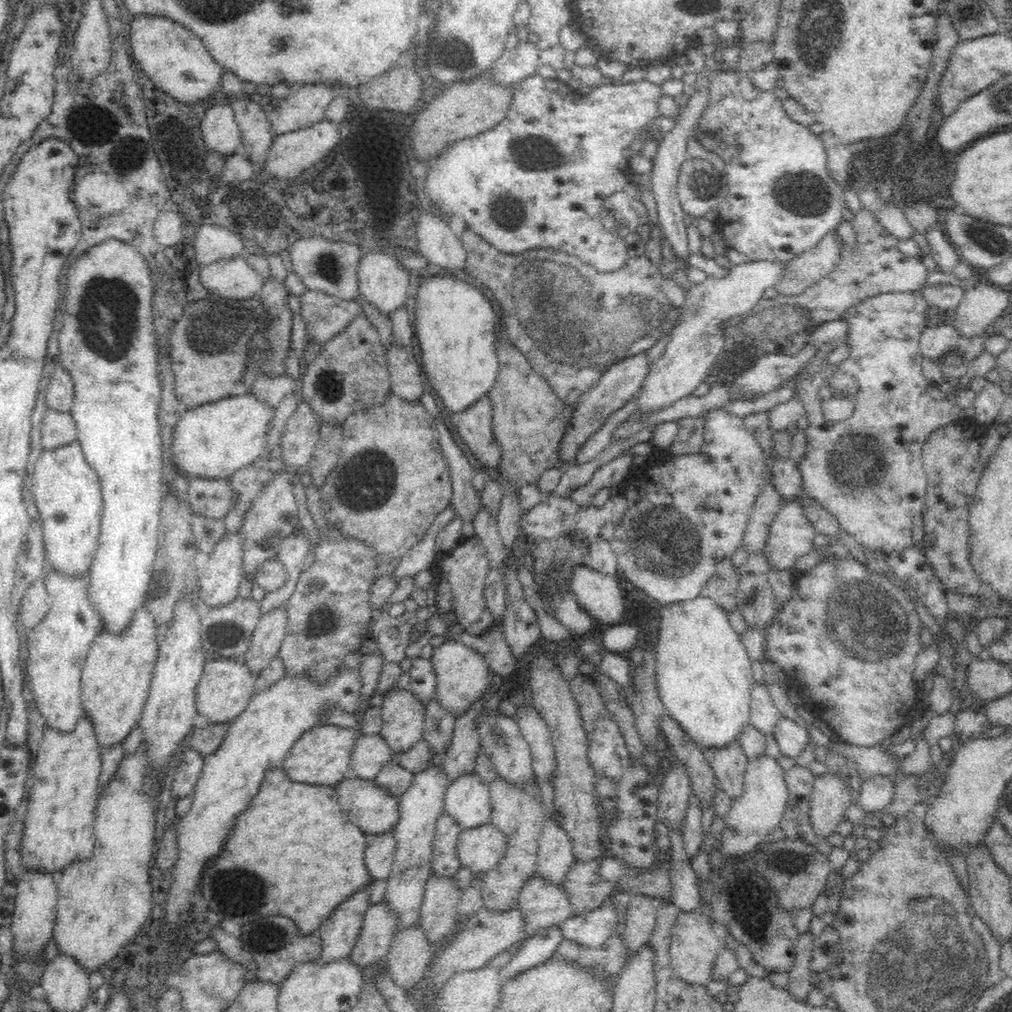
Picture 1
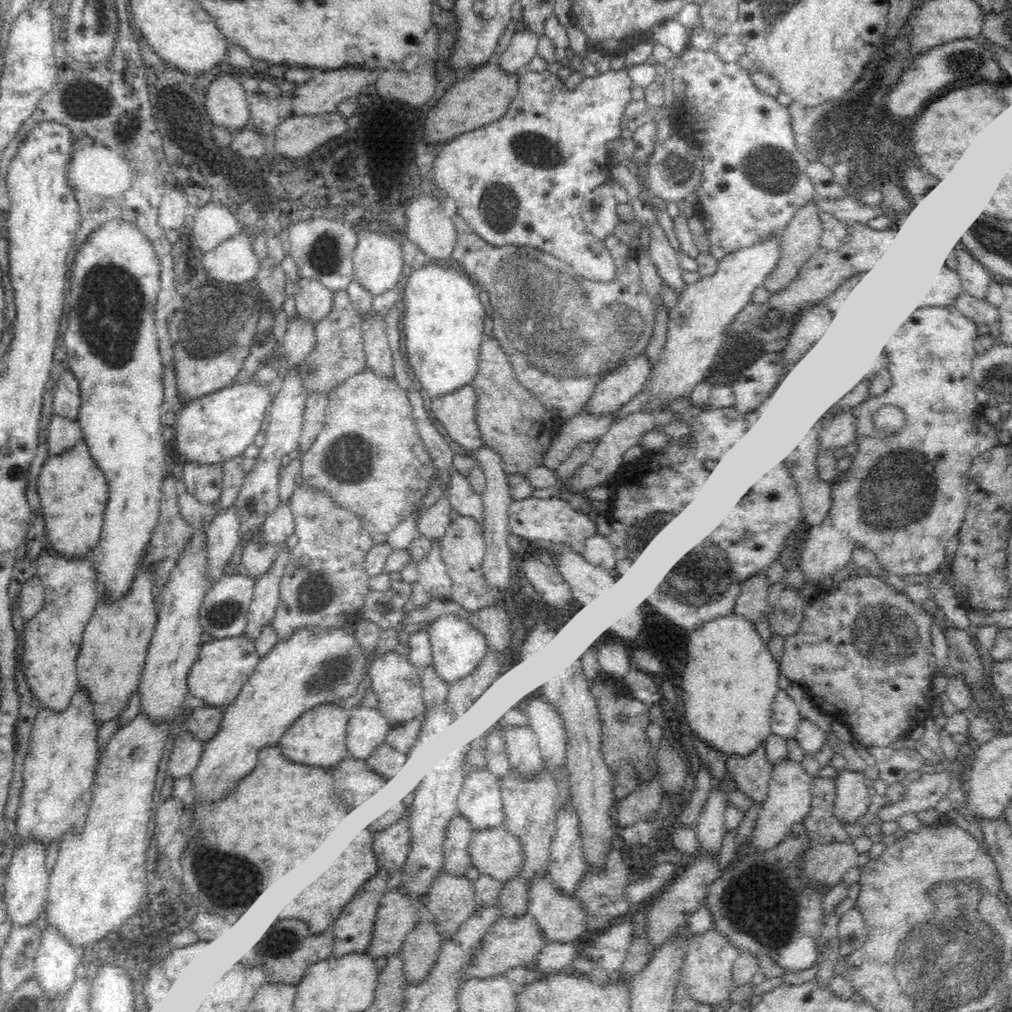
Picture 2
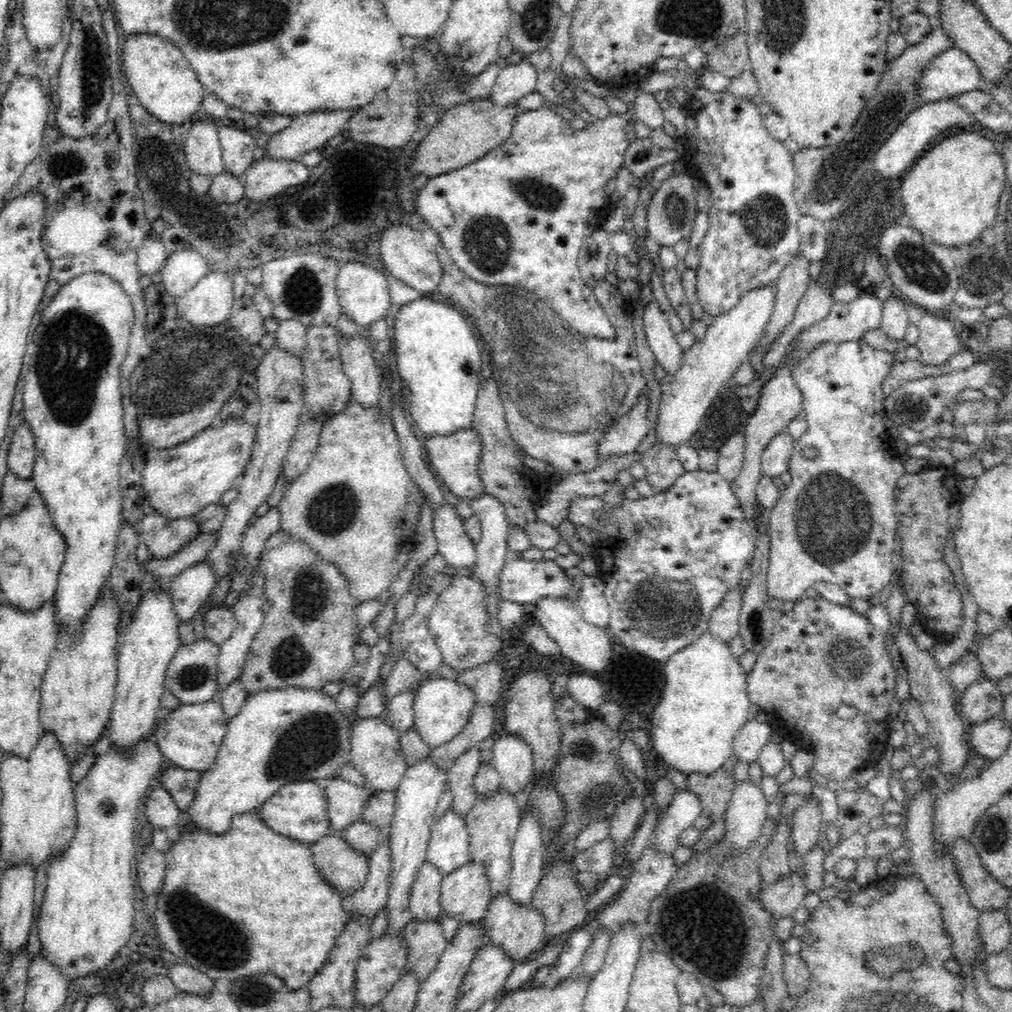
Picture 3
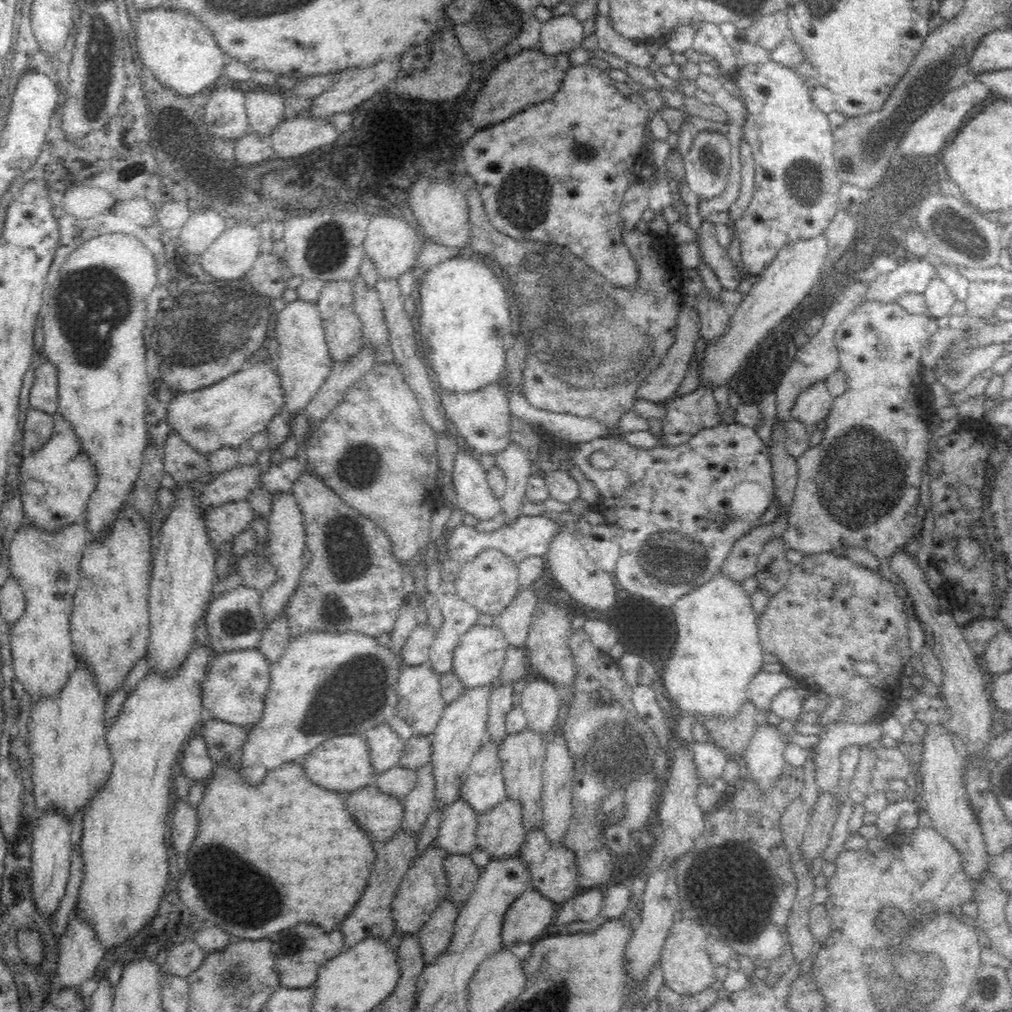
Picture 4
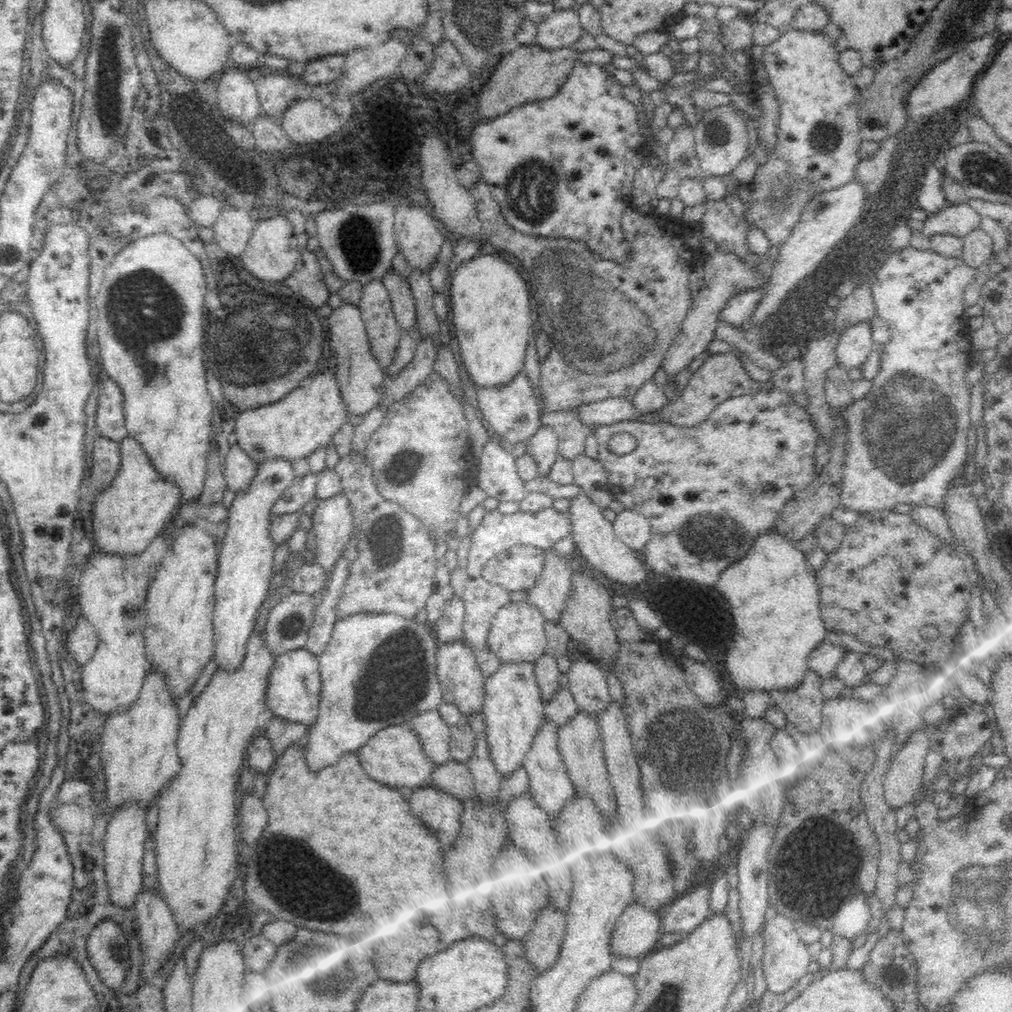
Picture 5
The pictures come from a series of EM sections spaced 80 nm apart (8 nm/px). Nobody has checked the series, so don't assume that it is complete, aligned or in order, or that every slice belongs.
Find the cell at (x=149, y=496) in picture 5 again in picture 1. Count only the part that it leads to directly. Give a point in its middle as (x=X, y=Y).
(x=69, y=495)

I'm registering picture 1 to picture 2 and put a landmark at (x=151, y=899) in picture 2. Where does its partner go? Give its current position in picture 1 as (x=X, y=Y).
(x=162, y=906)

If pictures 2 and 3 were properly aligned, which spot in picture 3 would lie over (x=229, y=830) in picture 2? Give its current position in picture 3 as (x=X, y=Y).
(x=211, y=893)

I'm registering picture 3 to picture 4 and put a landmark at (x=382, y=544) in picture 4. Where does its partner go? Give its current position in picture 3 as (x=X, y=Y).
(x=347, y=585)

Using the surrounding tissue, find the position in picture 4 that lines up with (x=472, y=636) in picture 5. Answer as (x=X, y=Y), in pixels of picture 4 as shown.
(x=441, y=653)

